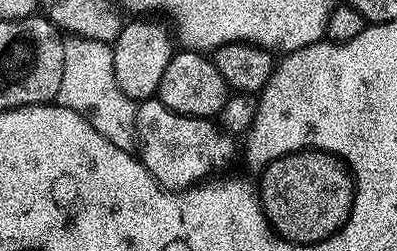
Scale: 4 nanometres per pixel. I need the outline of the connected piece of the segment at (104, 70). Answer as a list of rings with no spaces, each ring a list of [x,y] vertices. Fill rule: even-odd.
[[[79,36],[67,37],[64,41],[64,77],[60,79],[57,105],[68,108],[88,120],[100,136],[112,140],[116,148],[133,151],[138,144],[136,136],[136,112],[138,107],[118,87],[114,71],[114,52],[107,43]]]

